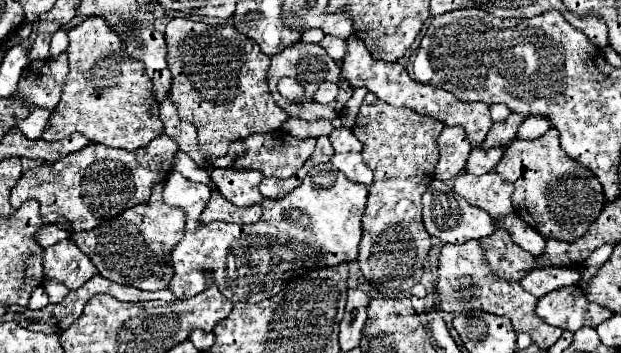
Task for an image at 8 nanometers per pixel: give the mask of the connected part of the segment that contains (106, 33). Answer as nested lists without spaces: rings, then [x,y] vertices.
[[[91,16],[69,30],[69,40],[69,76],[61,100],[43,130],[43,140],[61,140],[73,132],[81,132],[91,142],[133,152],[147,146],[157,134],[163,134],[151,78],[143,62],[127,54],[121,36],[103,18]]]

